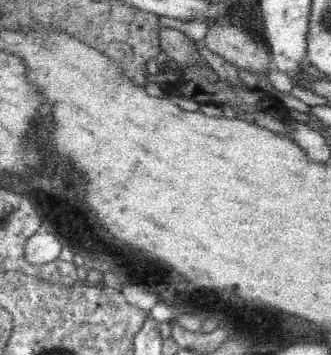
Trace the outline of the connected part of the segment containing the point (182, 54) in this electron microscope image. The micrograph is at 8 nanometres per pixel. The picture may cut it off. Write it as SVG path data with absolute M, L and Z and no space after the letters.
M160 25L158 30L159 45L169 59L176 61L181 68L187 68L190 64L207 66L200 53L196 51L196 45L192 39L188 39L182 31Z

